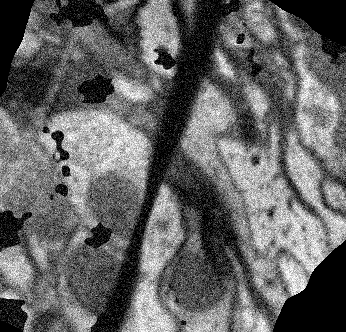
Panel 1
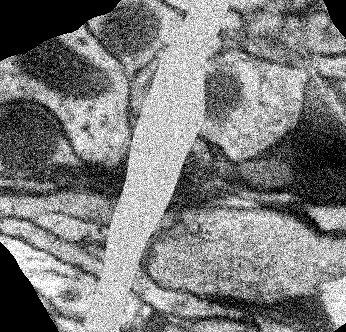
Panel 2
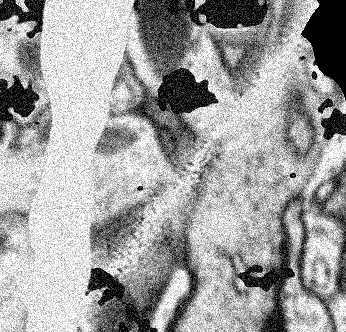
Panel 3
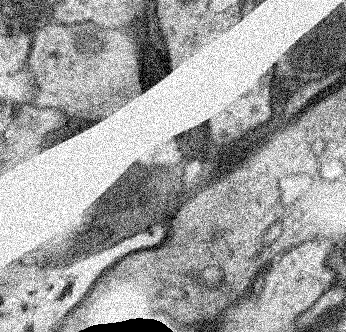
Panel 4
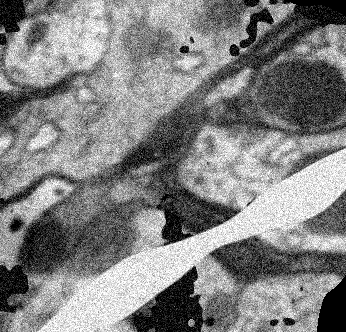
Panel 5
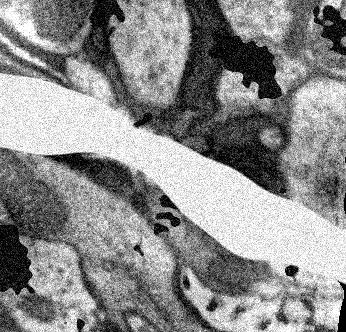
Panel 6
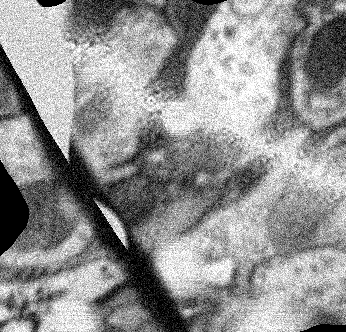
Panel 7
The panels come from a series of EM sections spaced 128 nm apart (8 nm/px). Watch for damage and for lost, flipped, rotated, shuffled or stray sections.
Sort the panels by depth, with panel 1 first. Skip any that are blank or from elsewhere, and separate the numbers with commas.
1, 2, 3, 4, 5, 6, 7

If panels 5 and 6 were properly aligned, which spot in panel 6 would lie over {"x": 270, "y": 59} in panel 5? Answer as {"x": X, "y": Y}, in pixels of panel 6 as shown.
{"x": 39, "y": 43}

